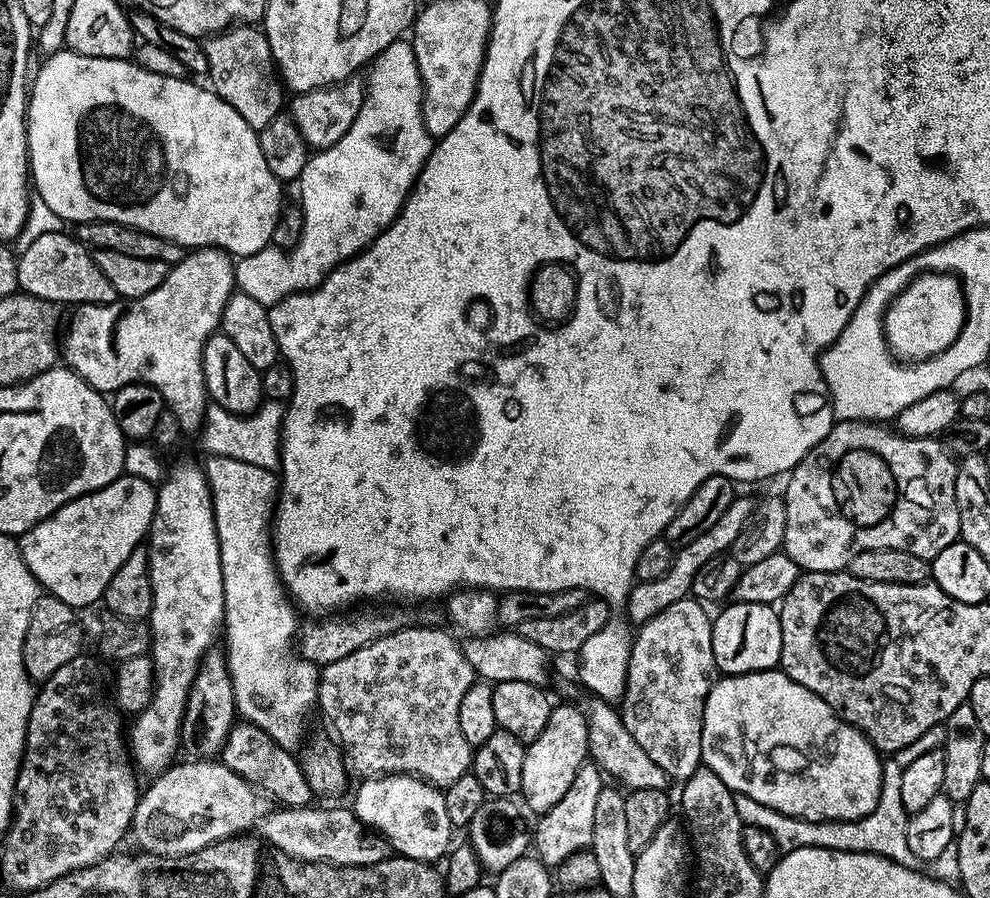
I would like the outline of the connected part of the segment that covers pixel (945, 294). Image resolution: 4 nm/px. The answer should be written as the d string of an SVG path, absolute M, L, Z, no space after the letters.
M923 272L915 276L884 312L884 336L892 355L904 362L925 360L944 352L964 325L964 285L951 272Z

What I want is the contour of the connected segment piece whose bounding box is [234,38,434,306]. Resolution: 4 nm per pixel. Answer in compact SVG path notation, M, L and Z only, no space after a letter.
M404 38L395 40L372 61L367 72L362 110L358 110L358 118L354 118L354 126L350 126L334 146L313 151L302 170L298 181L298 207L304 212L304 221L296 245L287 250L269 246L235 261L236 288L266 306L282 302L296 292L317 288L339 264L357 256L382 230L391 226L432 152L434 138L422 122L424 87L411 43Z

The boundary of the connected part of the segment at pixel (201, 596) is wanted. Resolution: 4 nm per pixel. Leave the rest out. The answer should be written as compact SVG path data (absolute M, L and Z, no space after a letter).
M184 460L181 464L174 465L169 472L167 469L166 475L159 481L146 547L152 583L152 612L146 623L152 629L150 659L154 683L150 702L141 712L135 713L133 720L136 721L130 724L130 755L141 773L159 774L172 767L177 759L176 751L181 751L180 727L184 721L184 711L192 683L198 674L200 663L204 661L204 655L217 643L224 627L220 543L216 533L208 475L199 463L196 465L192 460Z

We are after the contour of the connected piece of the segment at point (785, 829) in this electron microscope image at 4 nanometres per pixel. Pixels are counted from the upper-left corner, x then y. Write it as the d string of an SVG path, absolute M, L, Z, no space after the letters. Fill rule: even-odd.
M894 758L883 761L882 790L878 798L878 806L857 820L831 820L830 822L814 822L811 826L802 818L794 818L786 814L778 814L778 810L762 806L761 803L745 795L734 794L735 809L742 824L762 826L774 838L781 853L802 850L803 848L825 848L839 852L873 852L882 858L890 858L907 868L916 868L916 855L910 850L910 842L906 842L906 813L900 797L900 779L904 769L898 766ZM808 832L820 832L813 840L808 840Z

